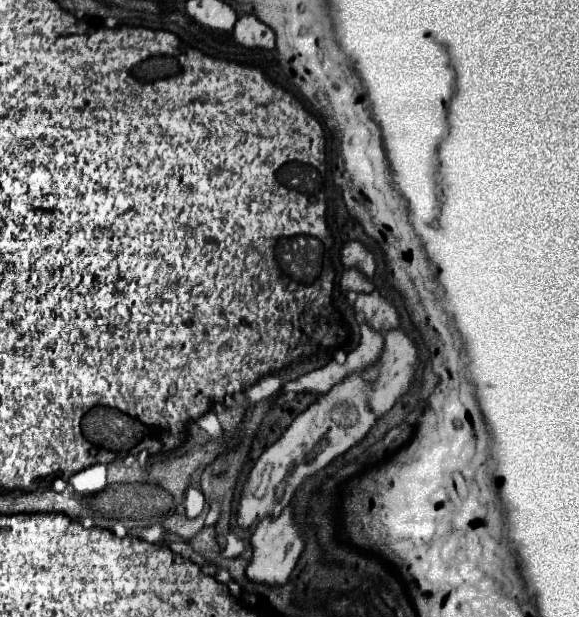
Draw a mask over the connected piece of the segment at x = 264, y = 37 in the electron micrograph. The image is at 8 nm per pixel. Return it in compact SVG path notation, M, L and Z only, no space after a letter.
M255 16L239 18L233 30L233 38L243 48L263 48L263 50L275 48L273 30L265 22L257 20Z

